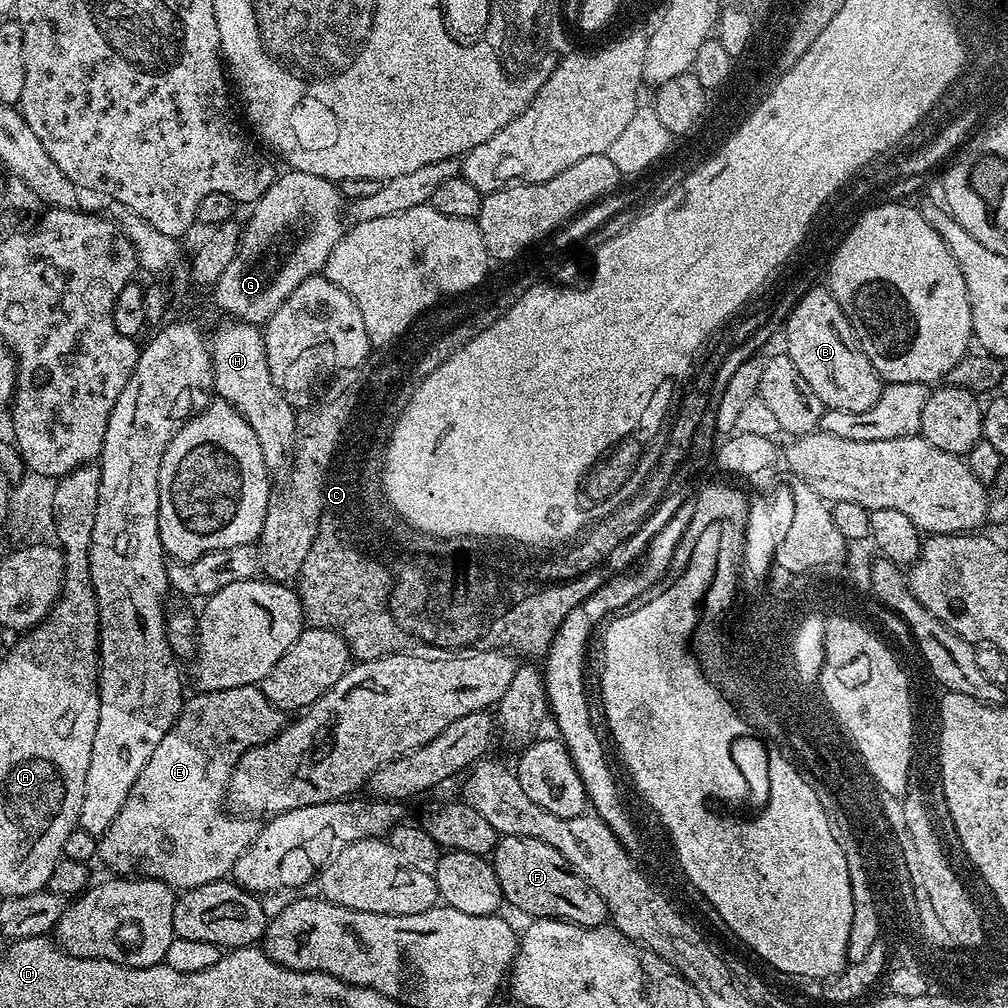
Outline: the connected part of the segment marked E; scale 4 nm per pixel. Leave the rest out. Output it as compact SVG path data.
M254 684L238 686L230 690L218 690L217 692L197 691L195 695L192 697L189 695L185 699L184 707L180 709L178 718L170 726L162 738L162 742L158 742L158 747L155 748L154 754L150 754L150 762L146 762L146 766L142 766L142 774L138 774L134 786L130 786L130 794L126 794L126 802L122 802L122 810L118 810L118 818L114 818L114 822L110 822L108 829L98 838L98 860L101 860L112 871L109 873L115 874L117 877L157 880L163 884L170 885L174 890L187 890L198 886L206 886L215 880L231 877L232 868L238 862L238 858L242 858L242 854L246 854L246 850L254 842L254 838L258 838L262 827L261 821L256 821L259 819L253 818L248 814L233 814L226 807L228 783L236 764L242 758L242 754L246 754L248 748L276 739L281 728L285 727L285 713L274 707L266 696L262 694L259 686Z

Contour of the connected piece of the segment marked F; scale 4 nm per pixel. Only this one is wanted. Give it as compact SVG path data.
M500 836L496 841L496 851L490 857L490 863L500 883L500 894L528 918L555 918L567 920L570 924L581 924L584 928L599 928L609 919L608 908L600 895L582 879L579 874L566 866L554 846L546 846L546 842L538 842L534 838L518 838L517 836Z

